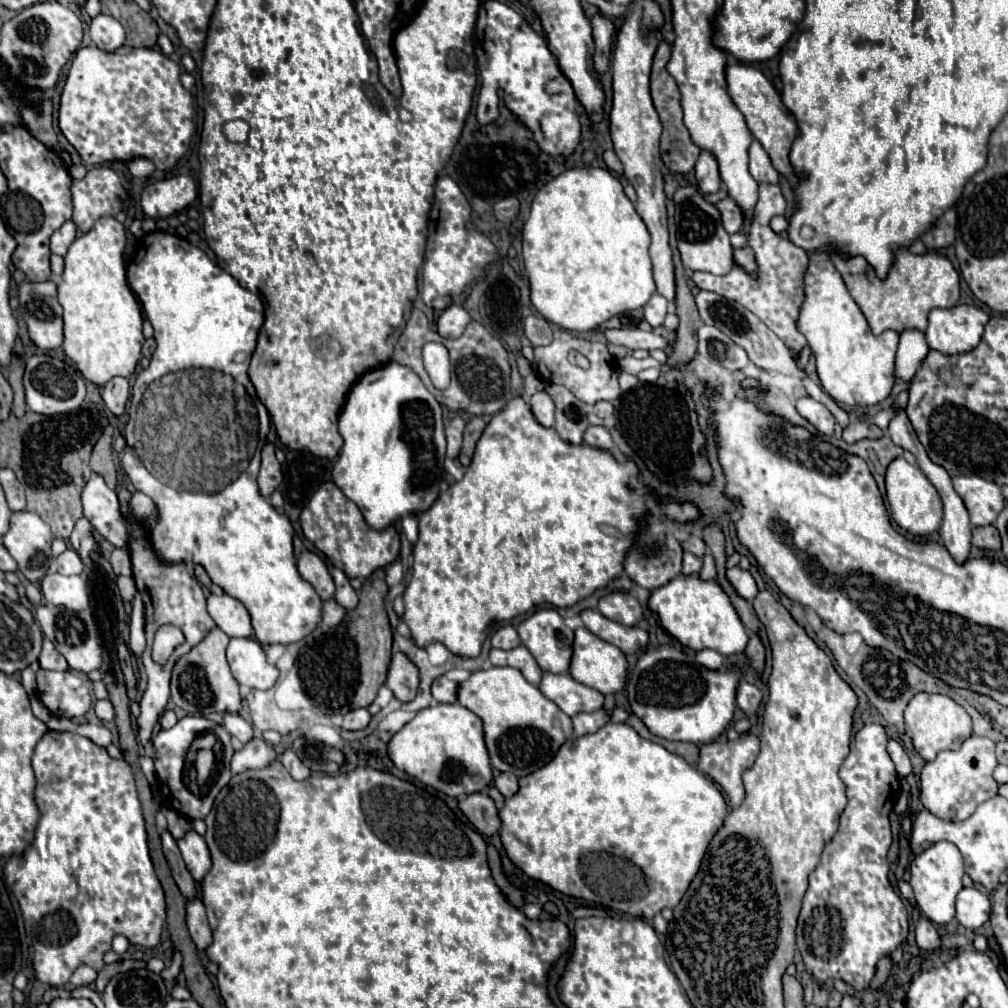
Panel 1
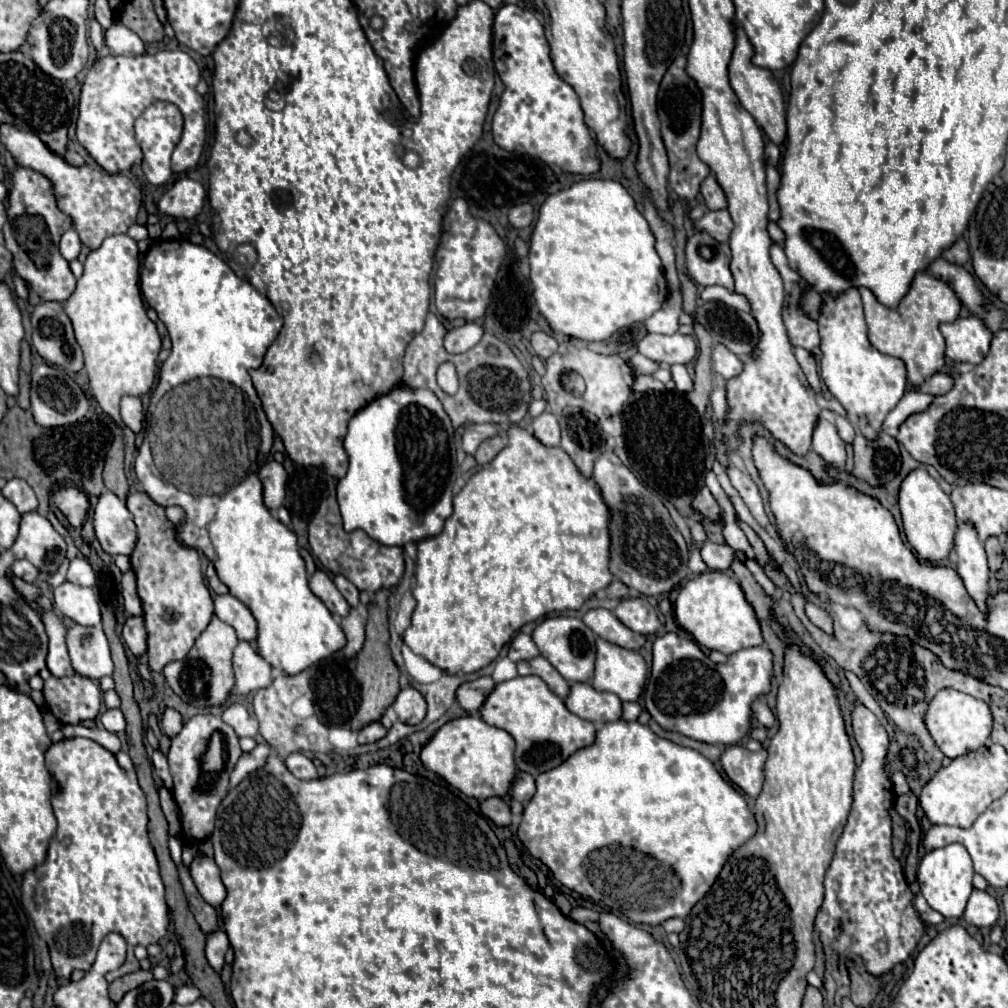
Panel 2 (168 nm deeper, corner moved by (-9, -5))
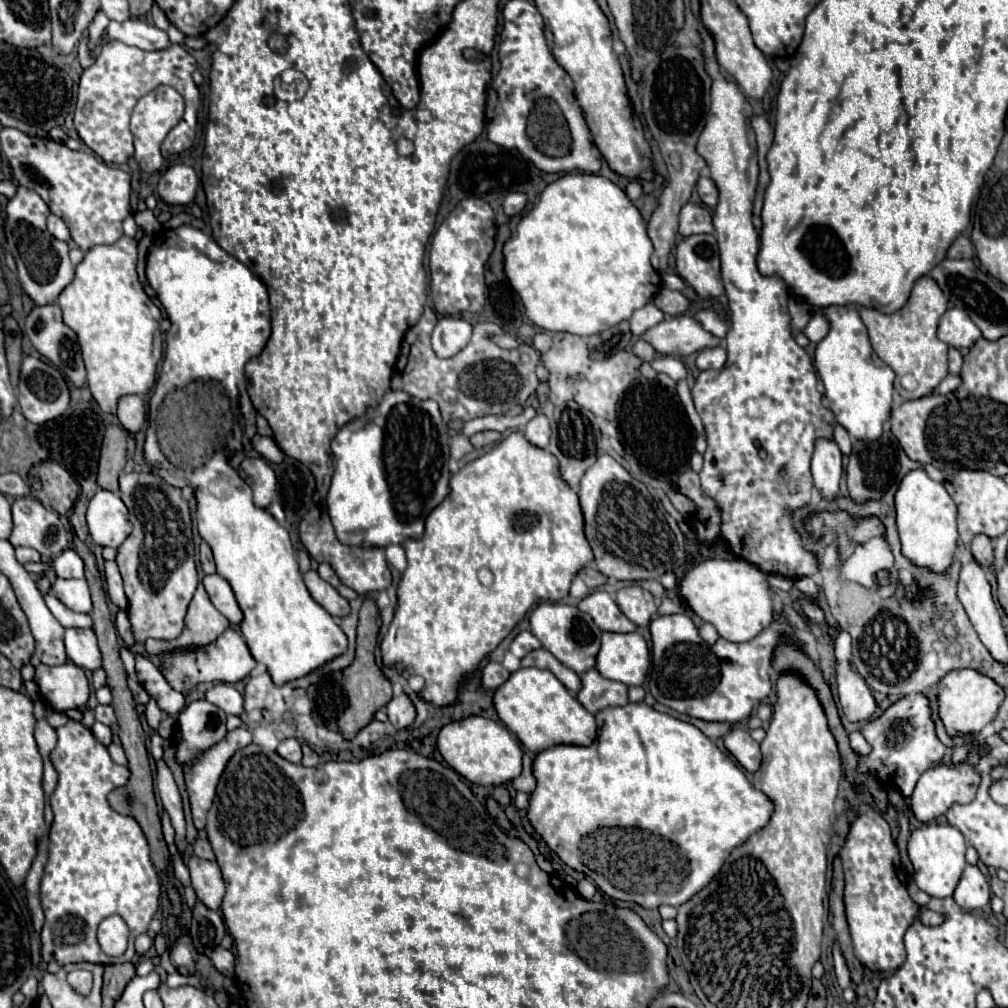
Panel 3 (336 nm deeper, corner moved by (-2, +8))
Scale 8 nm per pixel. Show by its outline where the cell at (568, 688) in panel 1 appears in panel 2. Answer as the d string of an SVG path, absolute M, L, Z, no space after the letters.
M590 682L570 684L570 694L566 696L564 704L572 714L592 724L614 722L622 714L622 700L616 694L594 690Z

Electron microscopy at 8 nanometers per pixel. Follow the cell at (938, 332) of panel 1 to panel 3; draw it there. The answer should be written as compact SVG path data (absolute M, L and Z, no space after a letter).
M953 307L943 313L939 319L939 339L951 347L957 349L969 349L975 345L975 341L981 337L979 327L965 315L965 311Z

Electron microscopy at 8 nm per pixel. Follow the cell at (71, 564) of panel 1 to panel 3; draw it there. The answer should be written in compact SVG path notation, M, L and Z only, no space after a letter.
M65 549L61 555L53 559L56 579L83 579L84 563L73 549Z

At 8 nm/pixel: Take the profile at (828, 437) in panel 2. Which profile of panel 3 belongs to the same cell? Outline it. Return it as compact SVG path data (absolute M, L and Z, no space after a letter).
M819 439L811 459L811 475L815 489L825 501L835 501L839 497L841 473L841 451L837 443L831 439Z

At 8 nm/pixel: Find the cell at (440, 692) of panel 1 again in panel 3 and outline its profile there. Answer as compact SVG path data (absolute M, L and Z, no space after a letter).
M487 663L483 667L483 687L485 689L497 689L499 685L503 685L509 679L511 671L507 671L501 663Z

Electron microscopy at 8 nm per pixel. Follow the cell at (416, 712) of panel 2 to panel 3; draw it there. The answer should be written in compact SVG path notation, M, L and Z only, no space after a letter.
M403 693L389 701L389 705L385 707L385 713L389 717L389 723L395 729L407 729L415 721L415 707L409 701L409 697Z

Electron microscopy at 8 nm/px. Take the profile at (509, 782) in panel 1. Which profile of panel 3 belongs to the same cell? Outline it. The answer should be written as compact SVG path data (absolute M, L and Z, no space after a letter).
M527 755L523 757L523 773L517 779L513 779L511 785L515 787L515 791L523 791L523 793L531 793L537 787L537 779L533 777L531 759Z

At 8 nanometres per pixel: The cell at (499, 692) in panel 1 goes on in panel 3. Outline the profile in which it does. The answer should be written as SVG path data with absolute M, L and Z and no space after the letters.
M519 669L509 681L505 681L495 691L495 709L499 719L507 725L511 733L531 751L539 753L555 745L591 745L597 737L597 723L593 713L589 713L575 695L547 669Z

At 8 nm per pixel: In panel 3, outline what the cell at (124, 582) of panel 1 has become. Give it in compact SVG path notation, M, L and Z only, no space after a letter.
M105 561L105 581L107 581L107 593L109 599L119 607L119 609L127 609L127 599L125 599L125 591L123 591L123 581L117 569L115 561Z

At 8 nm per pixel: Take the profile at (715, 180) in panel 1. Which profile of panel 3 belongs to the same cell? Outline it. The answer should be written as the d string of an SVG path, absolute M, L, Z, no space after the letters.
M701 177L697 181L697 193L699 193L701 201L709 209L715 209L715 205L717 205L717 187L715 187L715 183L709 177Z

